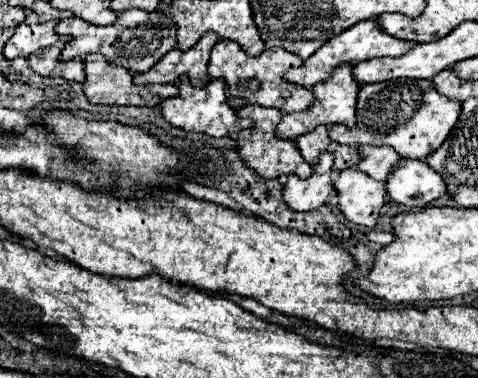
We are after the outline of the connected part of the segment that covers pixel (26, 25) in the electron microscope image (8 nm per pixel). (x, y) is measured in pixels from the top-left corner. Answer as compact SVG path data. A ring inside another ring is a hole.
M27 16L17 28L15 28L15 34L7 40L5 44L5 50L3 54L13 60L17 56L29 56L41 48L47 48L47 46L63 46L69 38L65 36L59 36L55 32L55 26L57 22L37 22L37 18L31 18Z

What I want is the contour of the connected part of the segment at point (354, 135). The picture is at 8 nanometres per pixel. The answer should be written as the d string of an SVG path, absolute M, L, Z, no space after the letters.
M399 78L377 84L363 84L357 98L357 126L347 128L343 124L335 124L329 128L329 136L335 142L349 146L387 144L403 158L423 160L445 142L455 122L459 120L459 114L461 102L439 94L431 80Z

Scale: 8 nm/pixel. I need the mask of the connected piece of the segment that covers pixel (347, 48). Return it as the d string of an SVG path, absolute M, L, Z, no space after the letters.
M365 20L363 24L355 24L353 28L343 32L343 36L333 36L311 58L307 58L303 62L303 66L299 66L291 72L285 72L285 78L293 84L313 88L315 84L327 80L339 64L357 64L357 62L363 62L363 60L369 60L369 58L381 58L381 56L401 56L401 54L407 54L409 48L413 48L411 42L399 40L399 38L387 34L385 30L381 30L377 20Z

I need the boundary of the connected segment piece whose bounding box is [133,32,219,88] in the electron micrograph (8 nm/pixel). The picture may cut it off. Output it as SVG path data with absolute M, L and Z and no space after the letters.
M207 32L191 50L171 50L167 52L149 72L135 74L135 84L173 84L181 76L189 76L191 84L195 88L205 88L209 84L209 52L219 42L219 36L215 32Z

